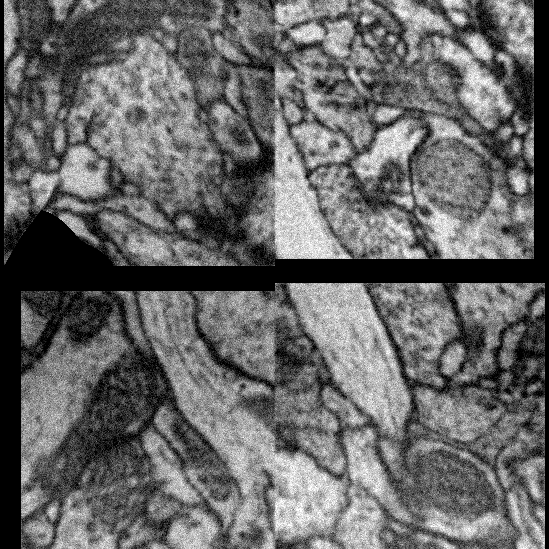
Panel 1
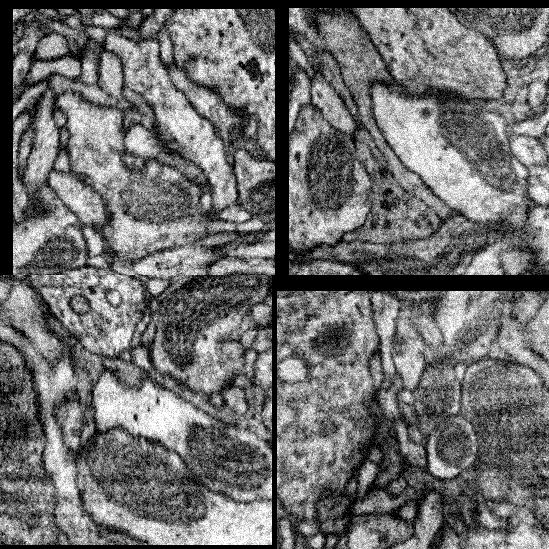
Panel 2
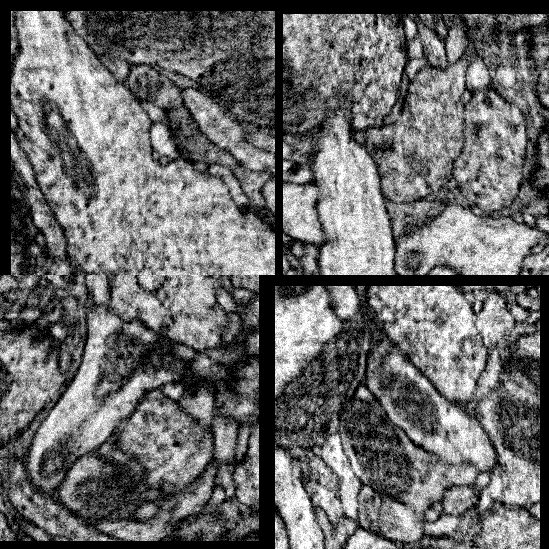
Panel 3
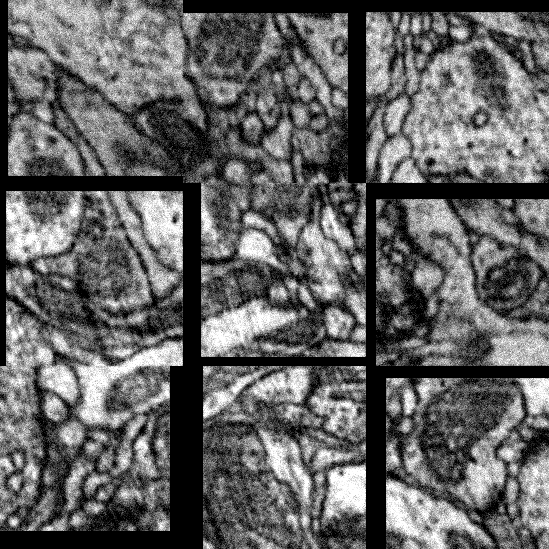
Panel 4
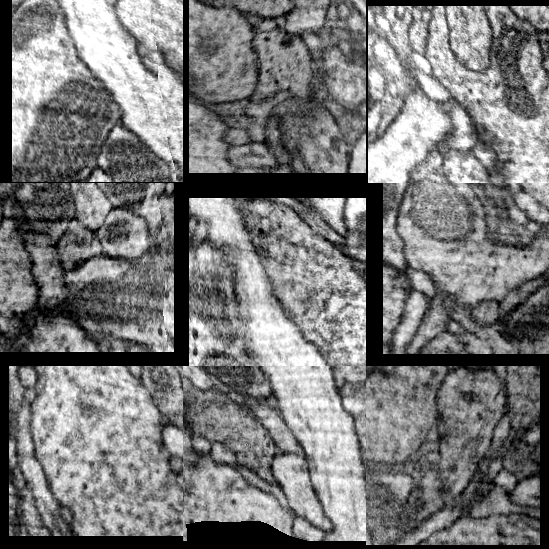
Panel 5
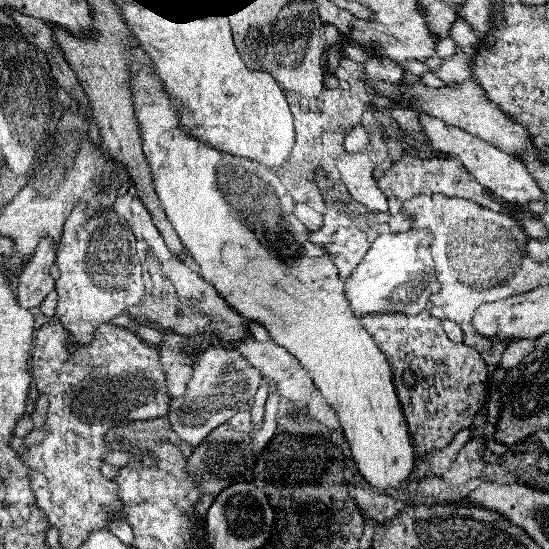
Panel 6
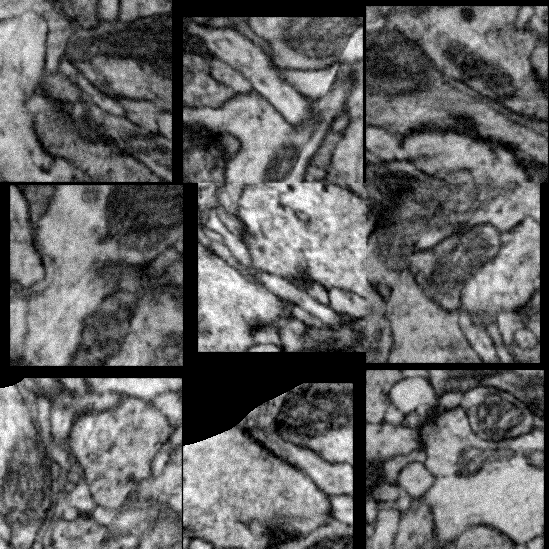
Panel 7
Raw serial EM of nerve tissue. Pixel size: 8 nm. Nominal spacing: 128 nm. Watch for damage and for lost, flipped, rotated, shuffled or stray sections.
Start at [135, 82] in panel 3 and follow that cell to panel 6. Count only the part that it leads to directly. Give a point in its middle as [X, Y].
[225, 454]

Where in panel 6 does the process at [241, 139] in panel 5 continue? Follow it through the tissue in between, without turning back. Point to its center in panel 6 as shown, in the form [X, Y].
[308, 216]

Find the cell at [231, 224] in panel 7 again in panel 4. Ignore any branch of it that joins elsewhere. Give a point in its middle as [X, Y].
[413, 78]

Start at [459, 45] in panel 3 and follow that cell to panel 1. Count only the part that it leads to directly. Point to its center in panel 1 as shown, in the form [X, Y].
[507, 357]

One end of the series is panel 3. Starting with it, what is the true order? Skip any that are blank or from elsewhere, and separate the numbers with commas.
3, 5, 1, 6, 2, 4, 7

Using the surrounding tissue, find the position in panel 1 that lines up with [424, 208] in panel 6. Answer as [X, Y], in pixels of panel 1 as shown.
[400, 115]

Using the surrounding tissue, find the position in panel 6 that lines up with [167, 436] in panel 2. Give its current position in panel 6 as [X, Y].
[500, 507]

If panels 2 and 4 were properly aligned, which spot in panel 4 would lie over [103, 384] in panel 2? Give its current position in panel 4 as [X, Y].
[342, 469]

